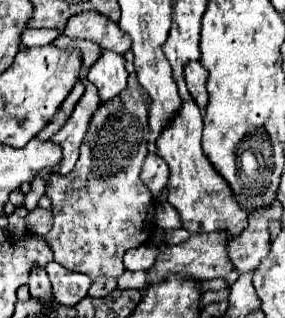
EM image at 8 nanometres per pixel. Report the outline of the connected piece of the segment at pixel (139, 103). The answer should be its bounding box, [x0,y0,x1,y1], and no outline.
[46,74,156,278]

